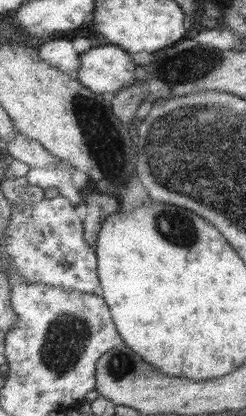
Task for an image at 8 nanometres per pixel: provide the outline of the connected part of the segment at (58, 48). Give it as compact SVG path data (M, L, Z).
M66 39L45 40L35 46L35 51L39 59L52 67L57 67L60 71L69 71L74 74L79 66L79 53Z

